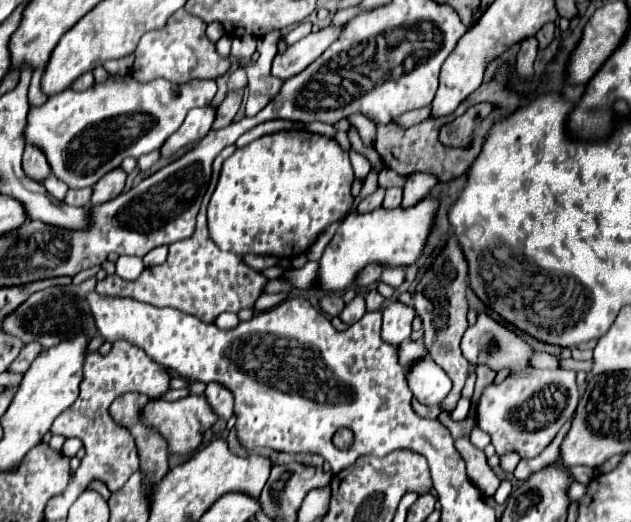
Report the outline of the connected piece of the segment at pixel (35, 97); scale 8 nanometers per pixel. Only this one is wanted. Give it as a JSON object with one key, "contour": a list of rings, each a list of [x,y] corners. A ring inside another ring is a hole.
{"contour":[[[36,70],[32,74],[32,84],[30,84],[30,92],[28,92],[28,98],[30,98],[30,104],[42,104],[46,100],[46,94],[42,96],[42,90],[40,90],[40,76],[42,76],[42,70]]]}

